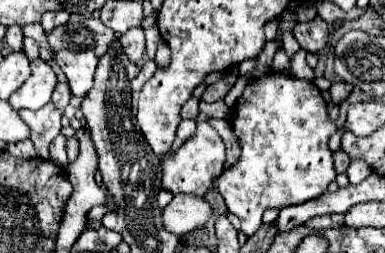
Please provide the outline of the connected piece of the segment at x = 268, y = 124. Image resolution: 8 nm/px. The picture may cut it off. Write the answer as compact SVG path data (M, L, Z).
M274 71L254 79L234 107L232 127L240 139L242 157L232 169L222 173L218 189L228 211L240 217L240 231L246 237L260 229L266 209L282 209L316 199L336 179L328 139L338 127L328 119L326 103L314 83Z

